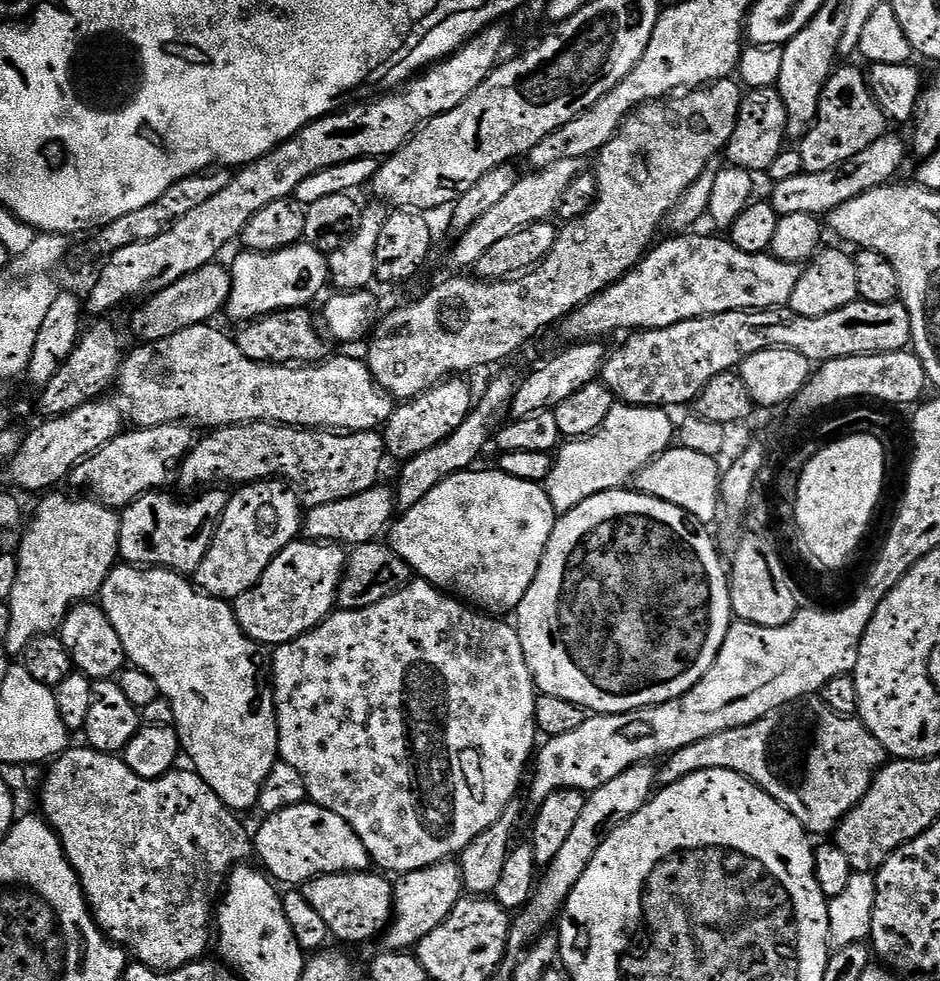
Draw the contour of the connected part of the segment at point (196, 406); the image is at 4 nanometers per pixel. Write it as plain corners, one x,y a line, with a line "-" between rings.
211,323
190,326
178,334
170,334
170,338
141,343
141,348
133,347
125,355
118,389
128,399
127,411
133,425
149,428
191,422
215,430
235,424
288,424
291,428
370,432
379,429
390,418
394,401
377,384
363,359
336,354
311,366
259,364
238,350
231,335
212,327
216,326

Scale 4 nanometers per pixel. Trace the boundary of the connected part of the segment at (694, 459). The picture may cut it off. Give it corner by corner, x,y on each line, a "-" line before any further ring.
673,446
667,448
661,456
655,456
647,466
638,473
634,481
635,491
658,498
662,502
670,502
670,506
678,506
699,520
701,524
711,525
711,520
721,515
720,500
721,465
717,457
698,454
698,450

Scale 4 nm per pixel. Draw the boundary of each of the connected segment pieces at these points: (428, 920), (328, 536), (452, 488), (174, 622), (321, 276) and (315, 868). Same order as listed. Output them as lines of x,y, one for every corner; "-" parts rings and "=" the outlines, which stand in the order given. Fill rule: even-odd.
449,858
422,870
403,873
395,881
394,891
396,902
392,923
386,929
387,947
393,952
412,950
430,930
446,922
456,903
465,895
462,870
455,859
=
384,482
377,483
370,490
362,490
362,494
354,494
350,498
342,498
338,502
311,505
302,516
302,532
307,539
317,542
355,546
370,544
381,539
380,536
389,531
398,505
395,491
-
309,511
309,512
308,512
-
396,512
396,513
395,513
-
393,515
393,516
392,516
=
493,470
493,472
476,471
455,472
453,476
446,477
441,484
434,486
434,490
430,490
430,494
426,494
426,498
422,498
422,502
418,502
418,506
407,509
403,513
404,517
401,515
391,525
390,537
392,536
392,540
390,539
390,547
410,565
413,573
419,579
428,581
429,584
440,589
441,592
455,593
459,599
467,602
471,607
483,610
488,614
512,614
515,613
516,607
522,602
522,598
526,598
526,590
530,590
530,586
538,574
538,566
542,562
544,547
550,542
550,534
556,525
558,513
554,510
547,491
541,485
534,482
522,482
522,478
514,478
510,474
499,470
=
123,562
117,563
100,588
98,603
103,608
106,618
110,618
114,630
118,630
118,638
122,638
127,663
138,670
146,670
146,674
150,674
150,678
158,682
160,695
174,706
176,719
174,727
180,733
180,746
183,755
193,760
196,773
203,778
206,786
210,786
210,790
214,790
214,794
218,794
218,798
222,798
227,808
237,814
251,813
259,805
262,784
266,782
266,776
270,774
273,766
278,763
280,754
278,722
276,721
276,692
272,688
272,665
265,645
254,642
244,633
242,626
238,626
235,607
229,601
219,600
217,596
207,596
187,575
172,572
169,568
149,568
=
301,242
283,248
277,252
249,252
241,251
241,256
233,264
230,264
232,273
232,294
228,299
226,316
239,322
251,322
260,319
261,316
268,316
271,312
282,312
285,308
302,308
311,305
312,299
323,290
324,284
329,283
328,261
325,253
319,252
314,246
307,242
=
311,802
264,816
261,830
254,837
254,852
257,857
260,855
259,863
266,869
267,875
281,885
288,884
284,886
300,886
305,880
335,872
367,872
370,868
370,857
366,846
362,846
362,838
358,838
358,834
354,834
352,827
338,818
338,814

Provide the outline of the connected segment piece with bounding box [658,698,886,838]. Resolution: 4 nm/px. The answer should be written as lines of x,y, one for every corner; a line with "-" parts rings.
805,698
803,700
795,700
781,708
775,708
770,714
766,714
762,718
758,718
754,722
750,722
746,726
738,726
730,730
722,730
722,734
710,734
710,738
702,738
702,742
690,742
690,746
682,746
682,750
670,753
663,761
664,765
659,765
658,780
661,785
667,786
674,782
682,782
682,778
690,778
690,774
698,774
702,770
730,770
742,774
748,780
752,780
766,794
770,794
770,798
774,798
786,810
790,810
790,814
794,814
794,818
798,818
798,822
804,827
805,832
815,834
817,832
820,838
824,838
827,834
835,833
839,826
846,818
846,814
850,814
850,810
854,810
854,806
858,806
858,802
862,802
862,798
870,790
872,780
876,777
877,772
884,767
886,763
886,753
883,746
878,742
878,738
874,738
874,734
870,734
870,730
864,725
859,718
849,718
839,716
834,710
830,710
830,706
826,706
823,700
819,698

